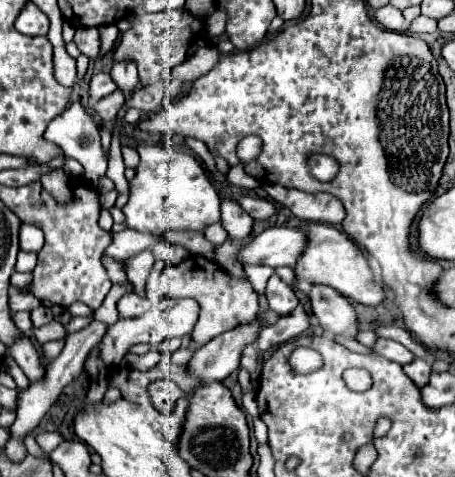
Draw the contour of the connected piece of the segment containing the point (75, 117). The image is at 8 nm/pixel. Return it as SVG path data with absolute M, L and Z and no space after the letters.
M79 101L71 103L71 107L69 107L63 115L59 115L57 119L53 119L53 121L49 123L49 127L47 127L47 131L45 131L43 137L45 137L47 141L57 143L57 145L65 151L67 157L77 159L77 161L83 165L83 169L85 169L85 175L83 175L85 183L89 183L91 187L99 187L99 179L105 177L105 173L107 173L107 157L105 157L103 149L101 149L97 125L95 125L95 121L87 115L87 111L81 107Z

